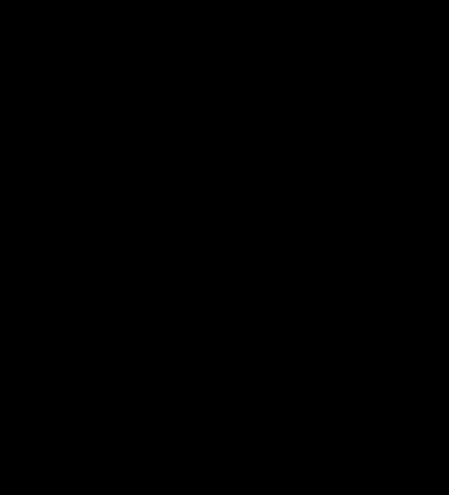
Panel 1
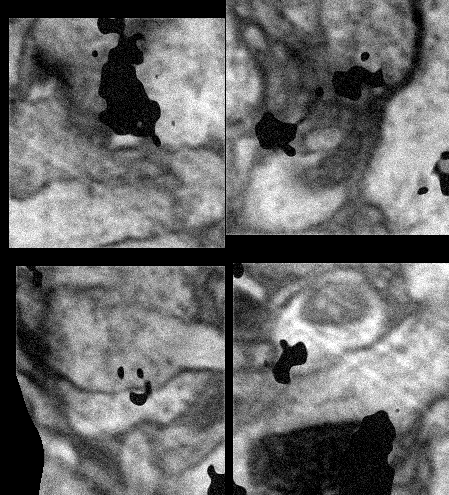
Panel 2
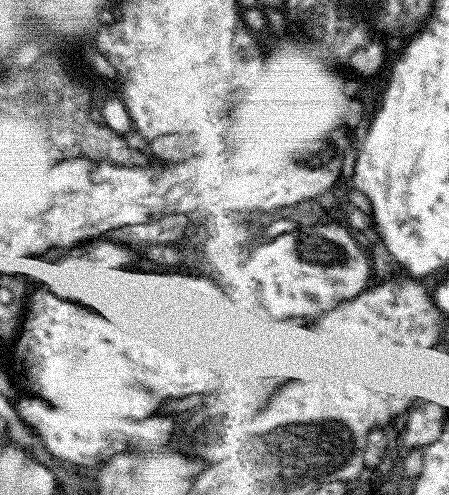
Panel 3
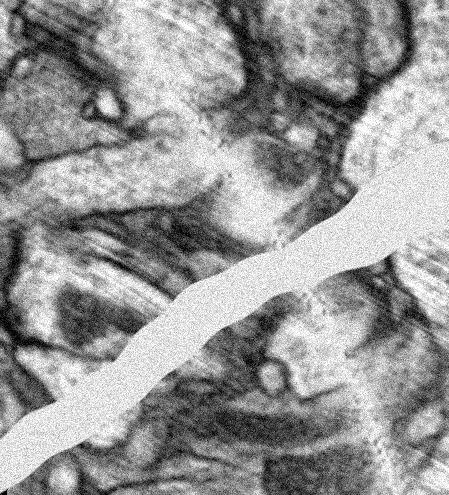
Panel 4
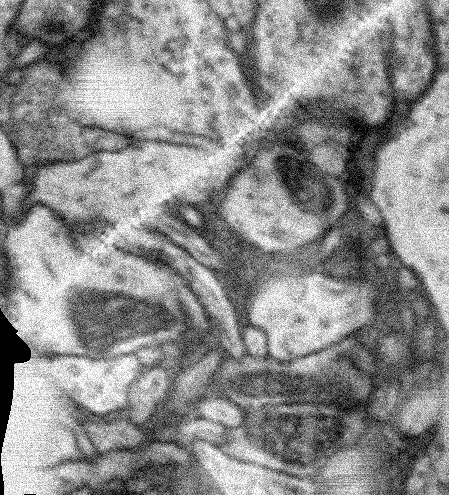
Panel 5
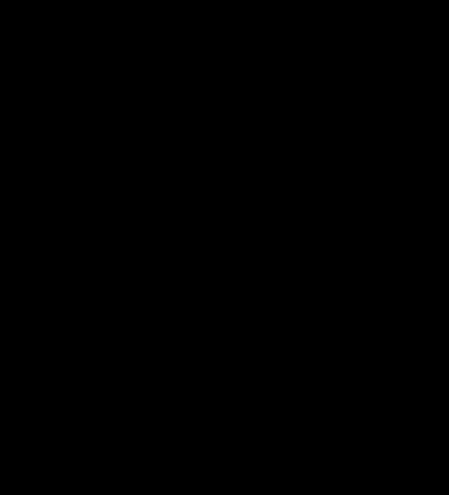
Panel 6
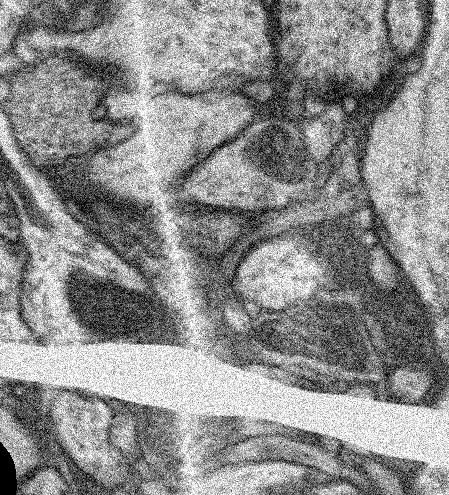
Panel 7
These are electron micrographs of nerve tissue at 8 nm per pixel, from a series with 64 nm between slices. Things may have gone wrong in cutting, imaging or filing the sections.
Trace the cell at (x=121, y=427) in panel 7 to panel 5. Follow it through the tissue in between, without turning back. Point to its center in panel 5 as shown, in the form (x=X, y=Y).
(x=152, y=388)

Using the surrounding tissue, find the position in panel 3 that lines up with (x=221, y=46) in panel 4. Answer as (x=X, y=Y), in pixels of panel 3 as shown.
(x=238, y=50)

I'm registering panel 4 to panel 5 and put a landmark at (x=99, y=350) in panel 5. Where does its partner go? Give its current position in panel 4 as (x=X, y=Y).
(x=76, y=344)

